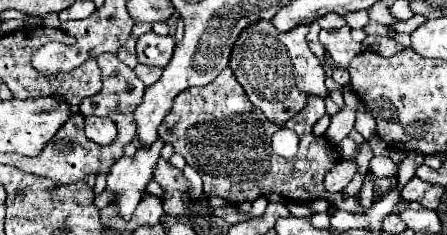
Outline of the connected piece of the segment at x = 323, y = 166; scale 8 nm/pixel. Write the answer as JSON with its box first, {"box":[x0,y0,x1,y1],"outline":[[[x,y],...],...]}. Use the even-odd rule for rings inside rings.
{"box":[159,66,361,212],"outline":[[[227,66],[207,86],[187,88],[175,98],[171,112],[159,126],[159,136],[169,142],[189,166],[201,170],[199,174],[203,178],[205,194],[221,196],[233,206],[275,192],[287,200],[305,204],[317,198],[327,198],[333,208],[361,212],[357,196],[343,196],[339,192],[329,194],[323,188],[325,174],[339,162],[337,148],[331,146],[327,138],[313,136],[313,124],[323,114],[325,102],[311,96],[307,112],[299,112],[299,116],[293,116],[283,126],[273,124],[247,100],[247,94]],[[281,128],[291,128],[299,136],[299,150],[293,160],[281,158],[271,150],[271,134]]]}

